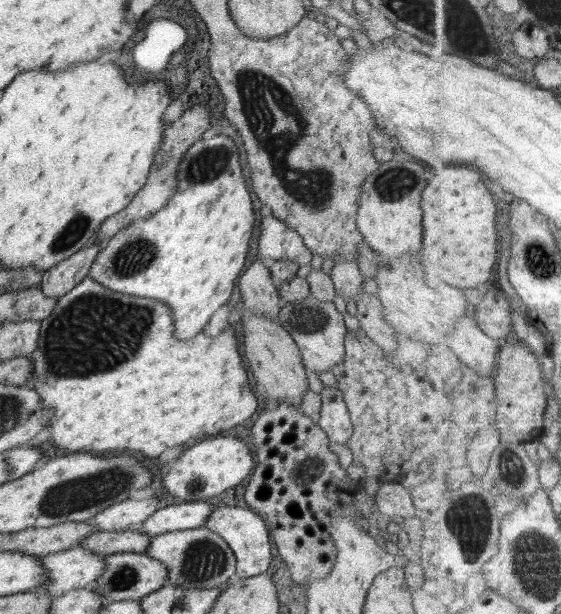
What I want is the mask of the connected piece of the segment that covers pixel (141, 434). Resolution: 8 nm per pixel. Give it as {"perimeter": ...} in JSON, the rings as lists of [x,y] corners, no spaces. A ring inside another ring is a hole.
{"perimeter":[[[90,277],[83,279],[75,288],[71,289],[71,292],[59,297],[51,314],[40,323],[37,348],[27,356],[32,362],[34,370],[33,381],[27,380],[27,384],[34,388],[35,392],[39,392],[38,395],[42,404],[45,404],[47,409],[53,409],[53,415],[50,416],[47,426],[51,430],[51,436],[48,440],[53,446],[58,446],[61,450],[67,450],[70,453],[89,452],[97,455],[107,454],[107,452],[137,452],[147,459],[157,458],[167,448],[182,446],[187,440],[193,440],[197,436],[217,434],[217,432],[227,430],[227,428],[233,429],[233,426],[242,424],[244,420],[253,416],[253,413],[258,410],[257,397],[251,391],[251,385],[247,381],[248,372],[243,367],[243,359],[241,359],[237,349],[235,331],[229,324],[215,337],[207,337],[201,330],[197,336],[181,342],[174,336],[171,310],[165,306],[164,302],[159,302],[154,298],[141,298],[140,296],[131,296],[109,290]]]}

